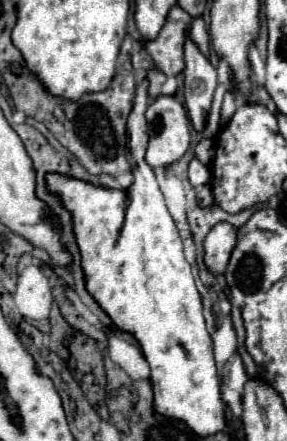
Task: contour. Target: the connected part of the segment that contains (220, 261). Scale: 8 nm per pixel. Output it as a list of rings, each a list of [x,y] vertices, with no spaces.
[[[219,223],[205,237],[205,263],[213,273],[225,273],[233,245],[237,245],[237,227]]]

